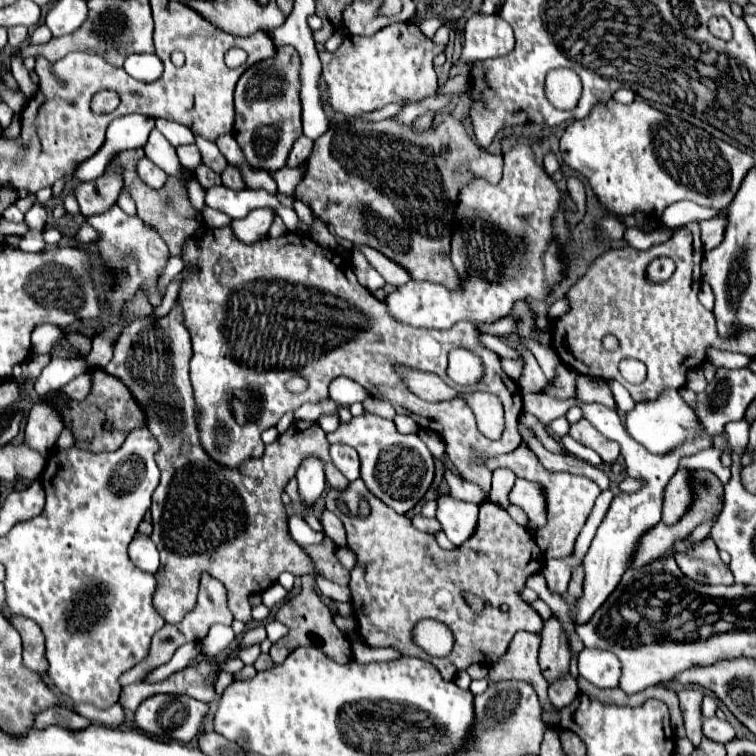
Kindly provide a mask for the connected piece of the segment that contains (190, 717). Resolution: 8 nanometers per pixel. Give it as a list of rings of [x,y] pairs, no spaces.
[[[157,694],[149,700],[143,700],[141,706],[135,710],[135,726],[145,734],[159,738],[159,740],[177,740],[177,742],[191,742],[193,736],[199,732],[199,724],[207,714],[207,704],[193,700],[189,696],[173,696],[173,694]]]

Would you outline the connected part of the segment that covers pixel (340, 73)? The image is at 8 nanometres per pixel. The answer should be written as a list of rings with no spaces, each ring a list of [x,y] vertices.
[[[393,24],[373,36],[345,38],[335,52],[319,52],[323,64],[323,80],[327,84],[327,104],[343,114],[357,116],[387,104],[417,104],[438,89],[433,59],[445,52],[445,46],[433,42],[417,26]]]

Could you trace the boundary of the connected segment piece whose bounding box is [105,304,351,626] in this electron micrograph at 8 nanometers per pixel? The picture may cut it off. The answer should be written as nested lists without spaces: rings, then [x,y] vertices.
[[[175,304],[167,316],[163,316],[155,322],[149,318],[143,318],[143,320],[135,320],[133,324],[129,324],[115,344],[111,362],[105,366],[105,372],[121,378],[131,388],[133,396],[137,398],[137,402],[141,404],[141,408],[147,414],[149,432],[161,444],[161,450],[155,456],[157,466],[161,470],[161,482],[159,482],[157,490],[153,492],[153,504],[151,504],[151,518],[153,518],[151,540],[155,542],[157,550],[161,552],[161,566],[155,574],[157,576],[157,590],[153,594],[155,610],[169,624],[181,622],[181,618],[195,606],[201,572],[209,572],[211,576],[219,578],[227,586],[229,608],[231,608],[235,620],[241,620],[247,626],[253,624],[251,606],[249,606],[247,598],[251,594],[259,594],[259,592],[267,590],[271,584],[275,584],[283,570],[289,570],[295,576],[309,574],[315,578],[323,596],[327,596],[331,600],[339,600],[339,602],[349,602],[351,594],[349,594],[347,586],[339,586],[339,584],[333,584],[331,580],[325,580],[325,576],[317,576],[317,568],[313,568],[313,560],[309,560],[309,554],[303,552],[303,548],[289,534],[287,512],[285,512],[285,504],[281,500],[285,484],[295,476],[299,464],[309,454],[317,454],[323,458],[326,480],[332,488],[345,490],[349,486],[345,476],[341,476],[341,472],[335,470],[331,464],[330,444],[325,432],[321,430],[321,426],[317,422],[295,420],[287,428],[285,434],[281,434],[273,444],[269,444],[265,448],[265,454],[261,458],[253,458],[237,470],[217,466],[203,452],[203,448],[199,444],[193,390],[191,390],[191,382],[189,382],[189,360],[191,360],[191,340],[189,340],[187,328],[183,326],[181,308],[179,308],[179,304]]]

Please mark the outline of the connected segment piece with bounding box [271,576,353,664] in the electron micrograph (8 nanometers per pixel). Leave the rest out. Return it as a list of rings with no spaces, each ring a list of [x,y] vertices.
[[[303,576],[303,590],[301,590],[301,594],[297,594],[297,596],[291,598],[291,600],[287,600],[287,602],[277,610],[277,616],[275,616],[275,618],[289,628],[289,634],[271,646],[271,658],[273,658],[275,664],[281,664],[297,646],[315,646],[315,648],[323,650],[327,656],[331,656],[335,662],[339,662],[339,664],[347,664],[347,662],[353,658],[351,642],[349,642],[349,638],[333,624],[333,614],[331,614],[331,610],[321,602],[321,598],[317,596],[313,578]]]

